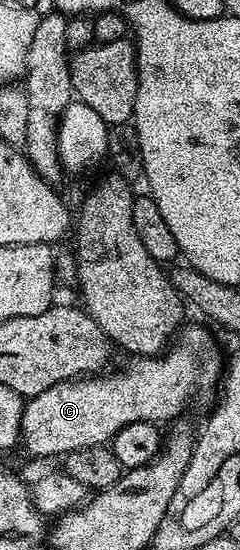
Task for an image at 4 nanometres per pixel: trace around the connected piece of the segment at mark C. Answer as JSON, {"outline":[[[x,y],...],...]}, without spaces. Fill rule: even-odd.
{"outline":[[[194,324],[183,327],[176,339],[159,356],[139,356],[129,361],[127,368],[119,372],[107,371],[105,374],[91,374],[85,378],[65,380],[44,394],[29,397],[22,406],[21,447],[26,447],[34,456],[65,457],[67,452],[75,452],[97,444],[109,445],[124,426],[132,422],[148,420],[151,422],[173,422],[183,415],[193,396],[202,396],[214,387],[219,387],[224,372],[224,360],[218,357],[218,344],[206,328]]]}

